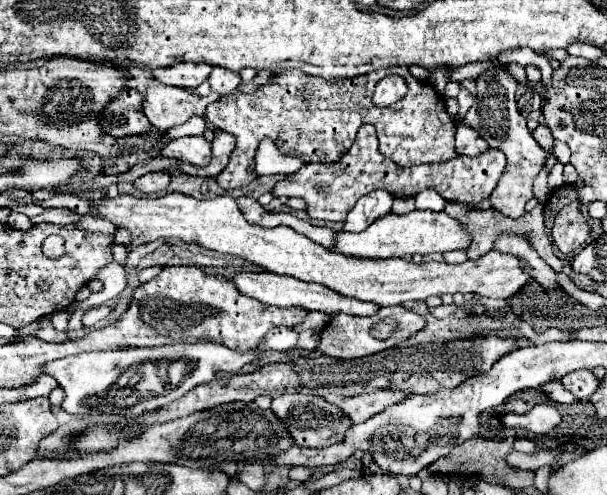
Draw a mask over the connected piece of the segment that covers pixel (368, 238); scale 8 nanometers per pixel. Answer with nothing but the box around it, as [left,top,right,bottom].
[336,211,472,259]

